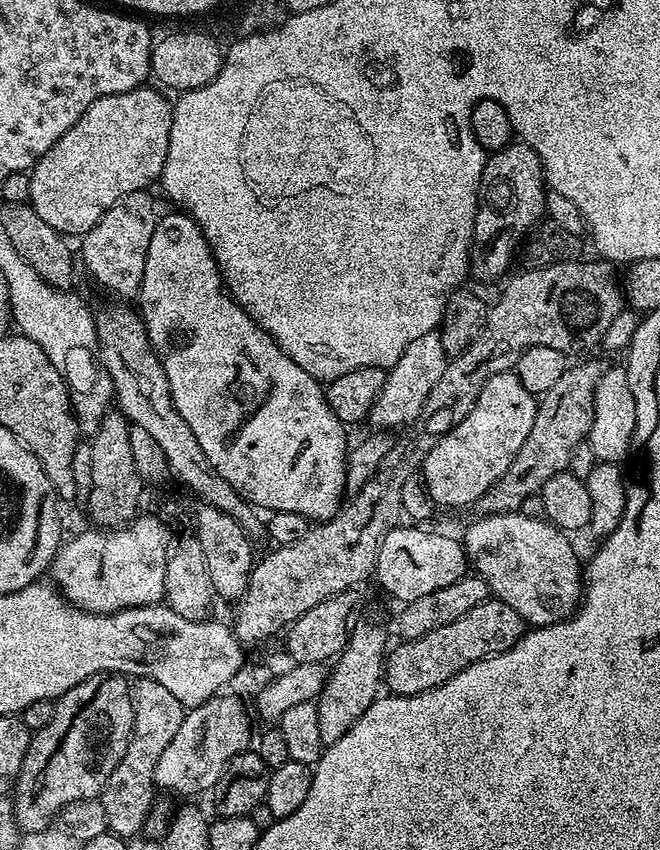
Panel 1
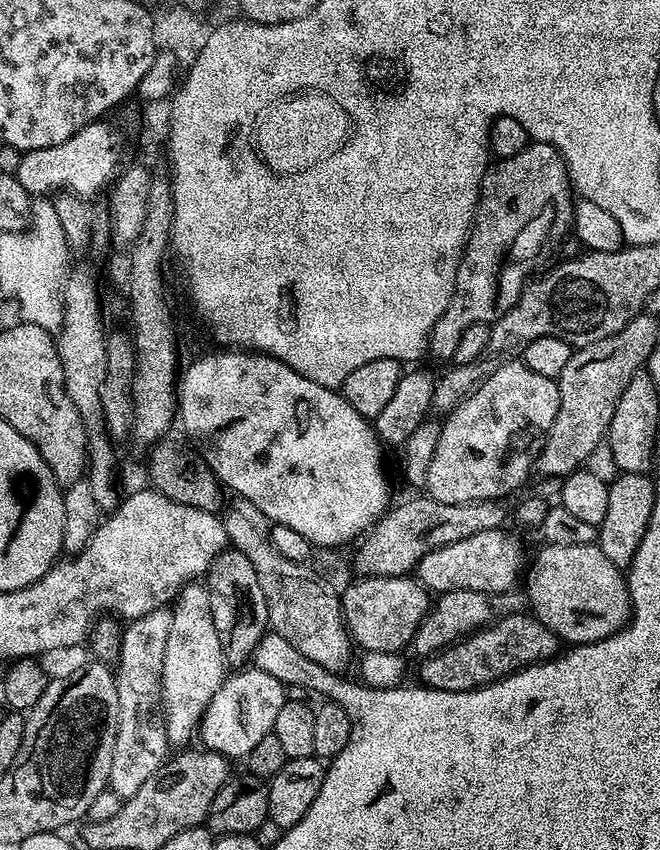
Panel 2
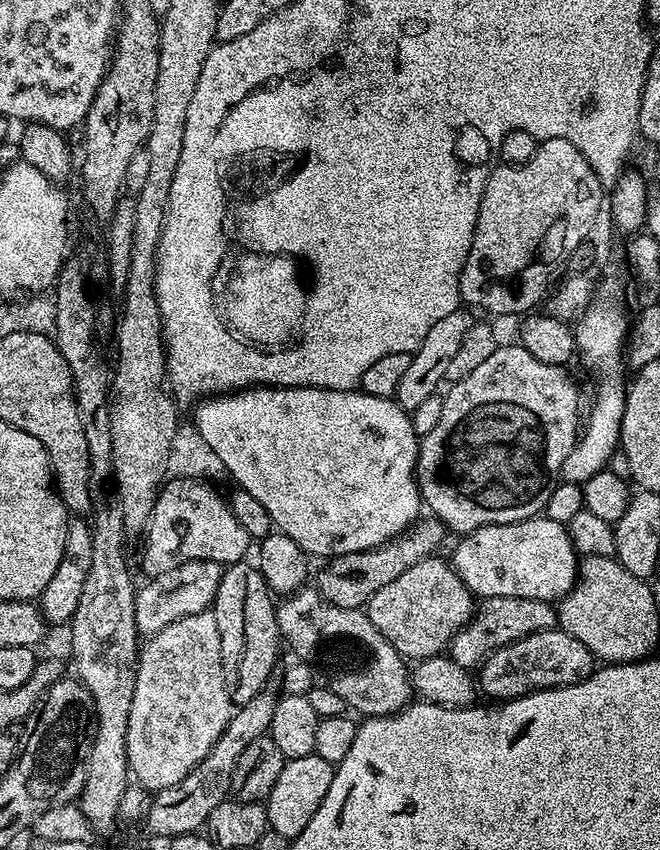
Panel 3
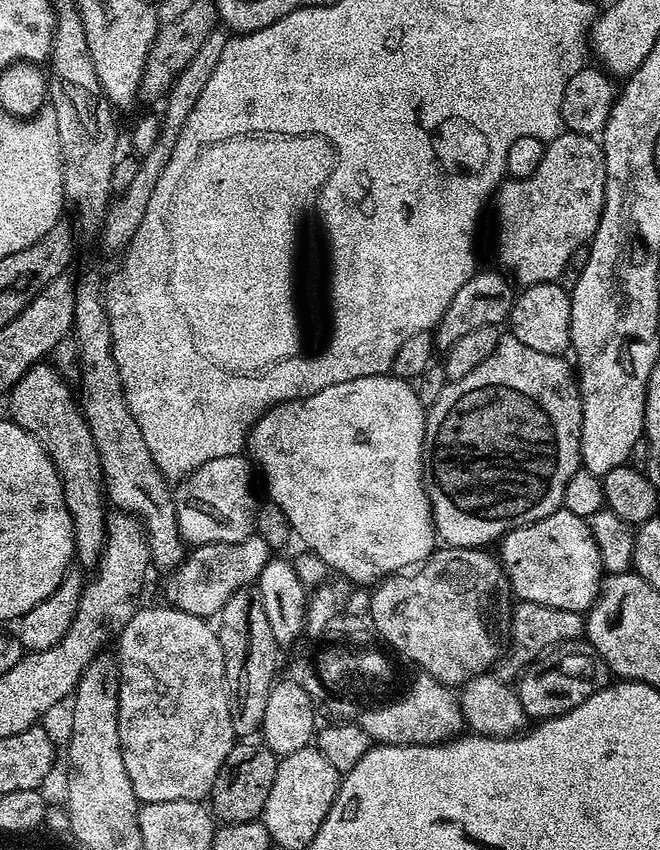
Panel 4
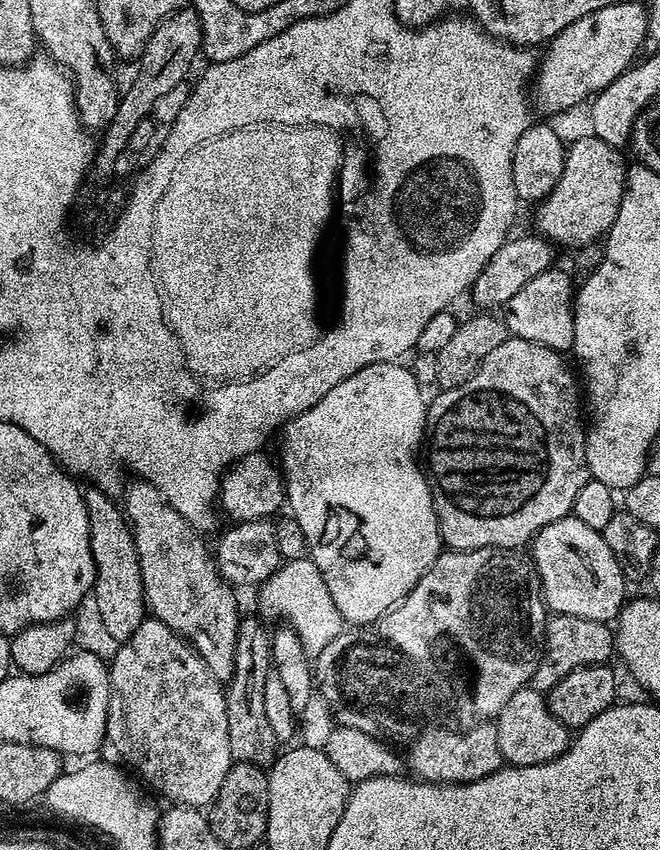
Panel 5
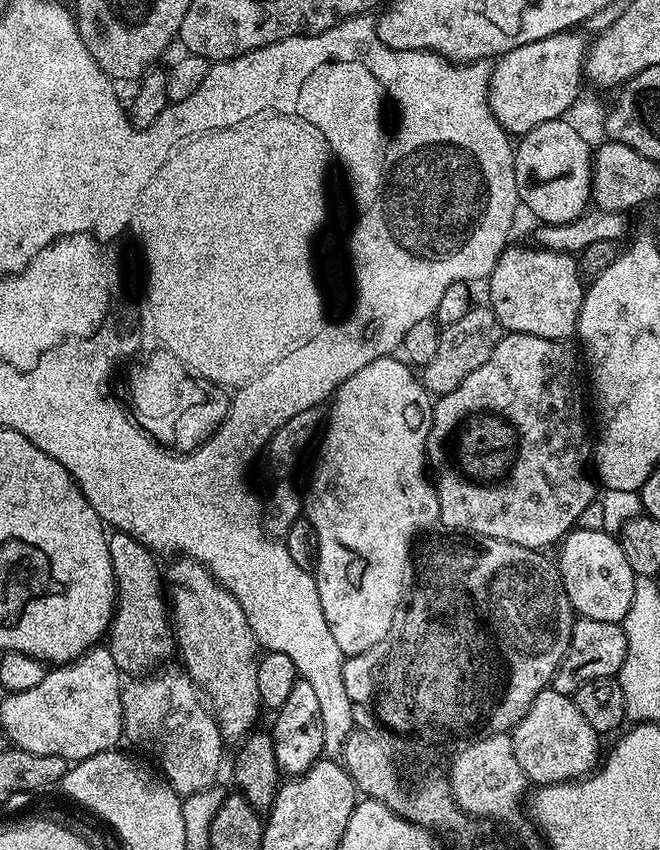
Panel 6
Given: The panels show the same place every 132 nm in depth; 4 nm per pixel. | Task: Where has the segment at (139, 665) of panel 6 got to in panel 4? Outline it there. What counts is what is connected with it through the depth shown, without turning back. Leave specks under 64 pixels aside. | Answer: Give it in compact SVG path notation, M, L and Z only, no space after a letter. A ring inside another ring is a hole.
M41 362L33 366L7 393L7 415L18 426L22 426L22 430L39 440L52 459L52 465L56 467L56 473L60 476L64 501L72 511L76 539L75 559L81 569L92 570L99 565L100 553L104 551L104 544L108 541L104 471L98 446L94 446L94 434L90 434L88 420L84 417L74 392L73 396L67 382L48 365L48 362Z

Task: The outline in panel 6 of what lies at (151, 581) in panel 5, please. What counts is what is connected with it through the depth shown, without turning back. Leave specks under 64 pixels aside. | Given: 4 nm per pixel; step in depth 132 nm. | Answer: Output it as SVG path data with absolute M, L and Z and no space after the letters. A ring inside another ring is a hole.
M176 558L166 568L166 596L170 601L170 623L174 633L174 644L184 655L183 667L189 676L196 681L210 705L210 711L220 727L220 734L228 742L239 742L257 727L256 719L262 713L260 695L258 694L258 645L238 598L230 590L218 583L207 568L196 560Z

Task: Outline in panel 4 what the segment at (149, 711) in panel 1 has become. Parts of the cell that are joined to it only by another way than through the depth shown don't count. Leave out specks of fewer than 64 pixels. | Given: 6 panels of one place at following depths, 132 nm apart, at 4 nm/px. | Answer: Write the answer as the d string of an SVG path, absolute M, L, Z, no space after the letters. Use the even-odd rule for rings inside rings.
M255 534L247 536L242 542L193 547L171 573L173 576L168 584L167 603L186 614L215 617L238 590L255 585L259 581L269 559L270 550L266 542L262 542L262 538Z

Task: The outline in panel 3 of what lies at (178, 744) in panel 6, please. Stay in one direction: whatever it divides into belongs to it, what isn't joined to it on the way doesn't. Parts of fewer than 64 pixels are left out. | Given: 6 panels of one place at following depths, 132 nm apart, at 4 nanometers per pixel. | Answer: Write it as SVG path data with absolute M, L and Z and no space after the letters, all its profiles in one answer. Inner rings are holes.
M212 611L199 612L198 614L190 614L186 618L178 618L174 622L170 622L170 626L166 626L166 630L158 630L156 636L147 637L139 649L136 661L134 702L130 702L130 722L128 723L128 733L126 734L128 770L134 777L135 783L145 790L159 790L182 782L182 778L186 778L186 774L190 774L194 770L194 766L198 766L198 762L202 762L202 758L206 758L206 754L210 754L214 742L218 742L220 735L228 729L228 723L233 711L234 705L228 699L228 687L222 670L222 642L218 642L218 622L214 618Z

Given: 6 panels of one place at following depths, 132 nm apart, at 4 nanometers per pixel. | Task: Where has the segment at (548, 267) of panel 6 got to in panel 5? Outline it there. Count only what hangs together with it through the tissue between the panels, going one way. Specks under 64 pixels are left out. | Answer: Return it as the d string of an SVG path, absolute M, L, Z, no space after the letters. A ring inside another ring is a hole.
M553 266L538 274L538 278L530 278L530 282L526 282L526 286L522 286L522 290L503 305L502 319L515 339L529 340L555 352L568 354L574 346L574 284L572 288L573 277L567 271L559 272L558 269Z

